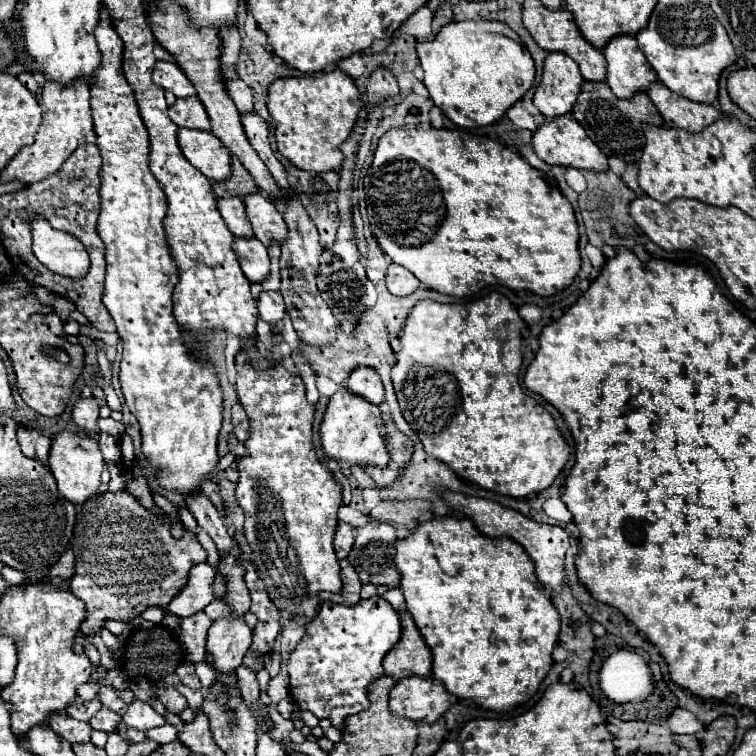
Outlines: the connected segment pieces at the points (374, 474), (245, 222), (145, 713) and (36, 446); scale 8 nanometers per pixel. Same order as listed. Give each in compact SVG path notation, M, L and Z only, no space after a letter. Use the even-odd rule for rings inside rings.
M367 464L365 466L367 474L377 482L379 488L385 488L389 484L393 484L393 480L399 476L399 470L397 468L391 468L391 466L385 466L385 468L379 468L379 466L373 466L373 464Z
M231 196L231 198L221 198L217 200L217 210L219 214L223 216L227 228L239 236L239 238L249 238L253 236L253 230L251 230L251 222L245 214L245 204L241 198L237 196Z
M133 700L127 706L127 712L123 714L123 720L125 720L127 726L137 728L139 732L145 732L149 728L165 724L163 716L159 712L155 712L155 708L149 702L143 702L143 700Z
M19 424L17 438L19 438L21 450L25 456L29 456L33 460L41 460L41 462L47 460L49 448L51 448L51 436L49 434L43 434L37 430L27 430L25 424Z

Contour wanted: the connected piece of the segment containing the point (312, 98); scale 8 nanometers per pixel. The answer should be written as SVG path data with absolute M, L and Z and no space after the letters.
M339 68L319 76L303 76L303 78L285 78L285 80L275 80L269 86L269 96L267 96L267 108L269 114L275 122L275 138L277 138L277 150L281 156L285 156L295 168L307 170L307 172L329 172L341 166L345 160L345 154L341 152L341 144L349 138L361 110L361 94L355 86L355 82L343 74Z

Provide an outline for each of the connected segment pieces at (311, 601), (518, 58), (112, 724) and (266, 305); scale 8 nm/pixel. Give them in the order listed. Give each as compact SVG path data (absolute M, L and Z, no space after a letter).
M239 352L235 356L235 366L237 366L237 394L239 394L239 402L241 406L245 408L249 420L251 420L251 438L245 442L245 446L249 448L249 454L243 456L239 460L239 482L237 482L237 502L239 506L245 510L245 538L249 542L249 546L253 548L253 558L255 558L255 568L261 576L261 580L265 582L267 586L267 592L271 596L271 600L277 604L277 608L287 614L287 616L293 616L293 614L305 614L309 620L313 616L317 616L319 612L319 592L333 592L333 594L339 594L343 590L343 582L341 582L341 568L339 568L339 562L337 562L337 556L335 556L335 550L333 550L333 538L335 538L335 532L337 532L337 510L341 506L341 494L343 494L343 486L335 480L333 472L321 464L321 460L317 458L317 452L315 452L315 446L313 446L313 436L311 436L311 426L313 426L313 414L315 414L315 406L307 402L307 396L305 396L305 384L301 380L301 376L297 372L289 372L283 368L283 364L275 364L275 366L269 366L265 370L257 370L251 366L251 360L247 358L245 352Z
M477 20L451 22L441 28L441 32L431 42L417 44L417 54L421 60L421 68L425 72L425 88L429 90L431 100L443 110L443 114L461 128L479 128L497 122L517 100L525 96L525 92L535 82L535 64L525 46L505 24L477 24Z
M101 708L101 710L89 720L89 724L91 724L91 728L95 728L95 730L115 732L115 728L119 726L119 720L121 720L121 716L119 716L117 712L113 712L113 710L109 710L109 708Z
M261 292L261 296L257 298L257 310L259 310L259 318L269 322L271 326L275 326L277 322L281 322L283 314L285 314L285 304L283 304L283 296L281 292Z

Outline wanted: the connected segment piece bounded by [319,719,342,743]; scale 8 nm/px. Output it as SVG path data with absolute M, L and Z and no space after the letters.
M329 719L320 720L319 726L323 729L324 736L331 740L333 743L337 743L341 740L342 732L335 728Z

